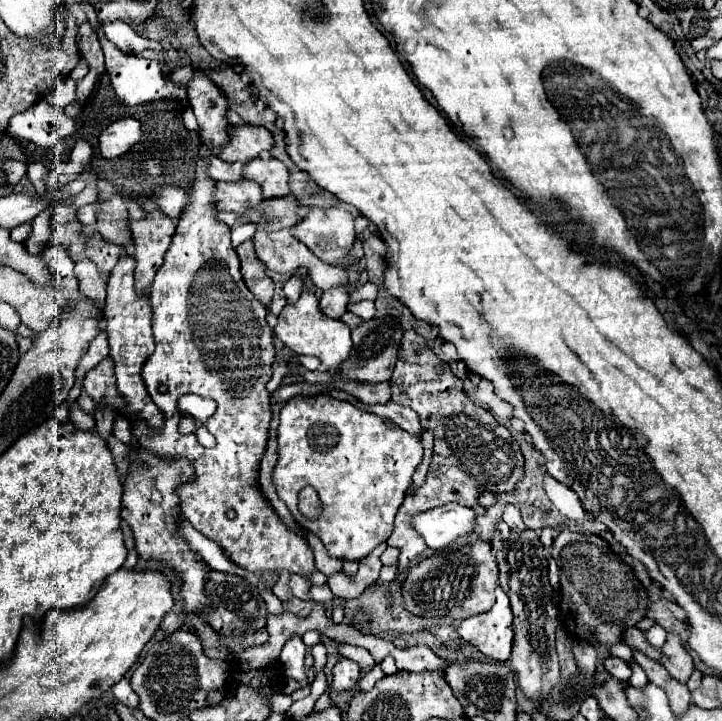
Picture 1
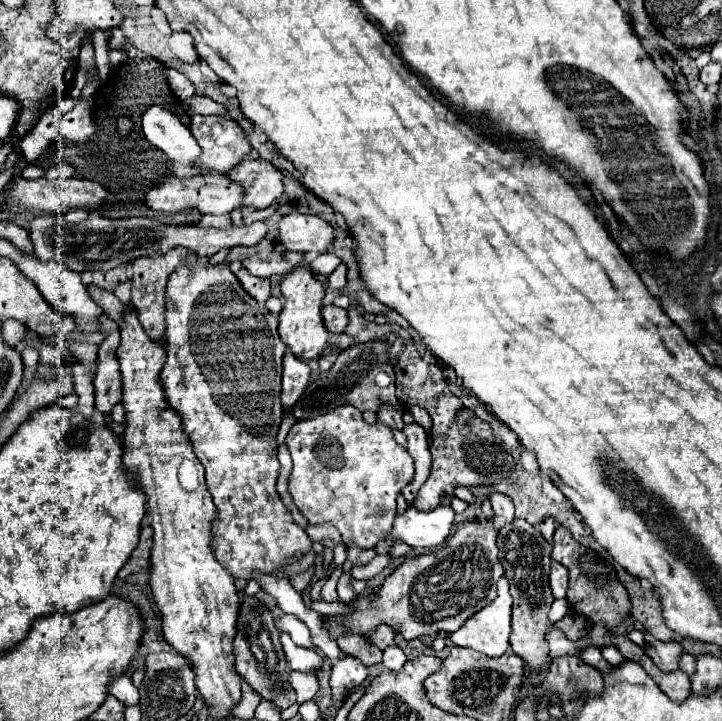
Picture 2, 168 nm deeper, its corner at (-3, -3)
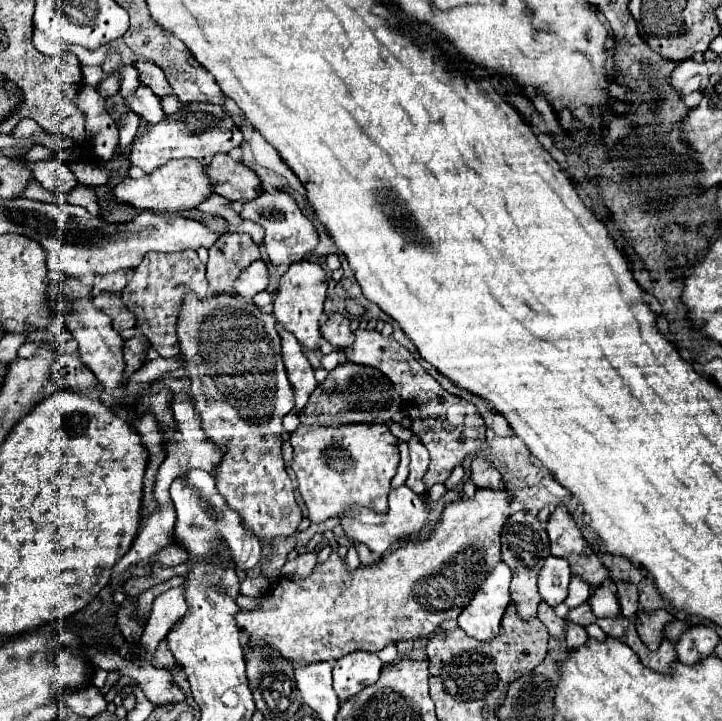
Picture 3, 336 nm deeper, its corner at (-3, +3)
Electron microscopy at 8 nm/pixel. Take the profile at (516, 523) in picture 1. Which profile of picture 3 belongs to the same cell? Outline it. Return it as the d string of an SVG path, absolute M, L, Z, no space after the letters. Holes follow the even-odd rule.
M476 458L470 466L470 472L472 472L472 482L478 486L478 488L492 488L492 490L500 490L502 488L502 480L500 480L500 474L498 470L484 458Z

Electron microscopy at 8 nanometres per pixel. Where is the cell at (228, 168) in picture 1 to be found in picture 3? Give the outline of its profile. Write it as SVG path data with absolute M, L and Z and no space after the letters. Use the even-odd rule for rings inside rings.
M138 86L134 98L128 102L130 108L140 114L150 126L152 124L158 124L166 118L164 110L162 110L162 104L160 104L160 98L148 88L148 86Z

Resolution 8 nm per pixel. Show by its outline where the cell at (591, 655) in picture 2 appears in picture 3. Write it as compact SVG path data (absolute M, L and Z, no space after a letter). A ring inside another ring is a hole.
M572 622L566 624L566 644L568 644L568 650L580 648L580 646L584 646L588 640L590 640L590 636L586 634L586 630L584 630L582 626L572 624Z

